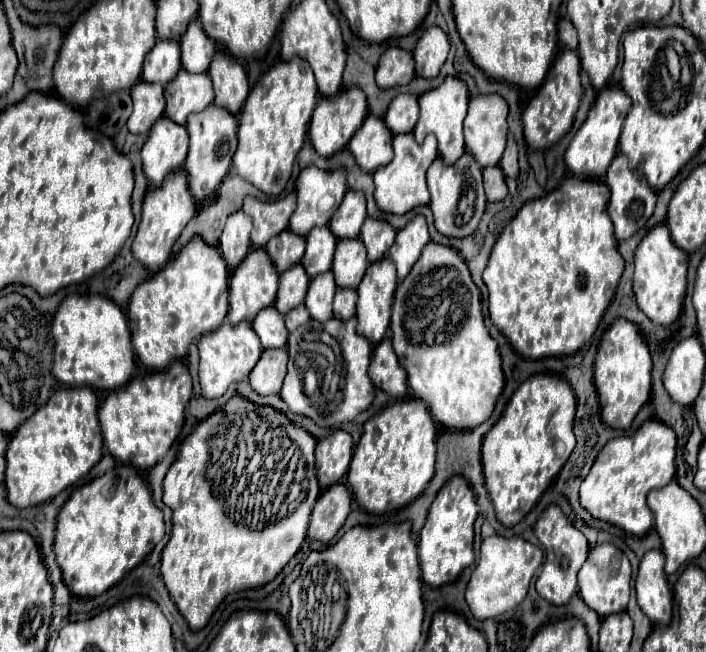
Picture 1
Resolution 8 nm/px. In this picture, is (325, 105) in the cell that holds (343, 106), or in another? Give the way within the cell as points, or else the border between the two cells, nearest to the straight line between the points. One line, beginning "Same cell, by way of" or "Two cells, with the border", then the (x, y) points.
Same cell, by way of (334, 103)

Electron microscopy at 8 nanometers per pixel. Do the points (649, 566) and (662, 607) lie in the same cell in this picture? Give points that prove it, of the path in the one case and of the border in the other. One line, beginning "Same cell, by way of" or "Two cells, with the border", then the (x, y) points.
Same cell, by way of (655, 587)

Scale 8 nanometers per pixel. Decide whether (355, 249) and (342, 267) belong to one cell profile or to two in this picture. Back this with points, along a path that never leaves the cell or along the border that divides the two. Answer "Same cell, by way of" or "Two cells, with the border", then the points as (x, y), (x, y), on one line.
Same cell, by way of (345, 270)

